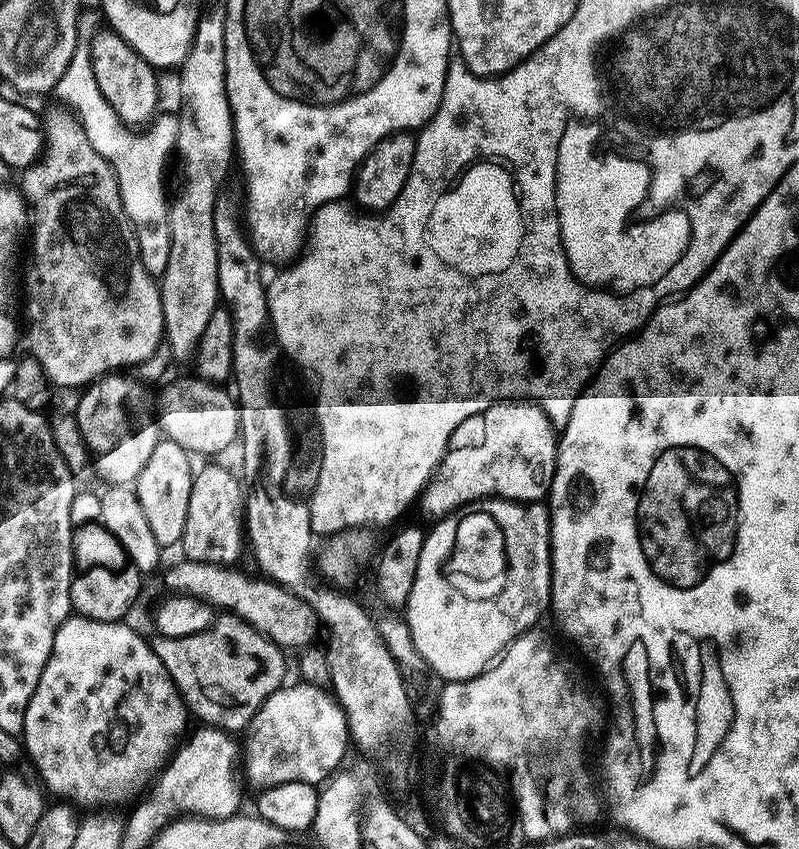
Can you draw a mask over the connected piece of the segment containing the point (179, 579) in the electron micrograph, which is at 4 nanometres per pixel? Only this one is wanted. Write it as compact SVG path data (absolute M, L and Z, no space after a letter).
M180 558L180 561L169 570L164 576L164 584L176 594L186 596L195 596L196 599L204 601L205 604L216 610L223 610L225 613L233 616L240 616L250 626L257 628L264 636L268 636L272 641L285 650L291 648L297 649L303 646L311 645L316 640L316 628L318 632L318 621L312 609L300 599L294 592L267 579L248 580L244 572L239 572L236 568L227 568L227 563L211 564L210 562L200 562L198 560L189 560Z

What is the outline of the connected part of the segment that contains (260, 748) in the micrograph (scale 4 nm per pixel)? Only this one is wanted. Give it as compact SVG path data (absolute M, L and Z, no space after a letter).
M297 683L281 686L273 696L268 696L246 727L248 737L244 744L242 740L242 768L263 789L299 780L313 786L323 785L343 765L340 763L344 760L344 751L350 745L348 720L335 695L327 687L318 684Z

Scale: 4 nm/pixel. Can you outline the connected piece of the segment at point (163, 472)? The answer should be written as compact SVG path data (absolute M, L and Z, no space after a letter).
M162 438L154 446L154 454L146 458L146 466L136 475L134 487L138 502L142 502L142 511L146 514L146 522L150 525L150 534L162 546L179 545L182 530L186 526L186 510L190 502L190 490L194 467L190 461L190 453L182 446L167 438Z

